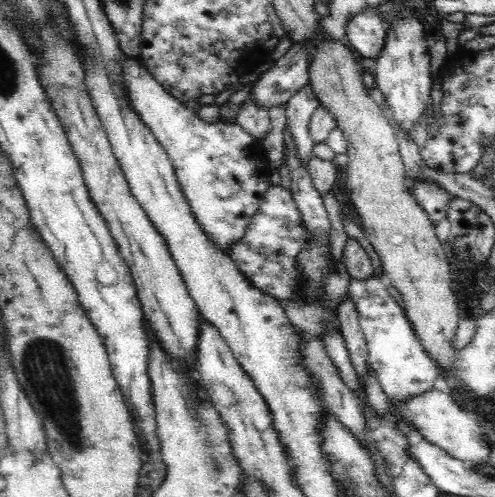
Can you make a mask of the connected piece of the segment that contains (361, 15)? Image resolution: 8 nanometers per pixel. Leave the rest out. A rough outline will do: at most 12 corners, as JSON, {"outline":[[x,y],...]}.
{"outline":[[374,7],[346,21],[346,40],[361,58],[376,60],[386,26]]}

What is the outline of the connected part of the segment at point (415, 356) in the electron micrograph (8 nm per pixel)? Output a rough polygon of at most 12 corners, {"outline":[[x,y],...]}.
{"outline":[[378,276],[350,280],[368,363],[398,406],[439,370]]}

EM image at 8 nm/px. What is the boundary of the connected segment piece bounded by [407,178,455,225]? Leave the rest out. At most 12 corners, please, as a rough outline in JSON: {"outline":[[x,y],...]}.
{"outline":[[407,178],[410,194],[432,225],[455,196],[433,181]]}

